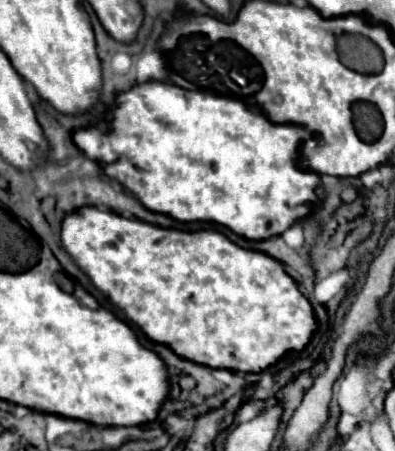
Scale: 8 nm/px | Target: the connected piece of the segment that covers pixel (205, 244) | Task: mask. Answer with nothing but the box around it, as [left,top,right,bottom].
[61,207,317,373]

